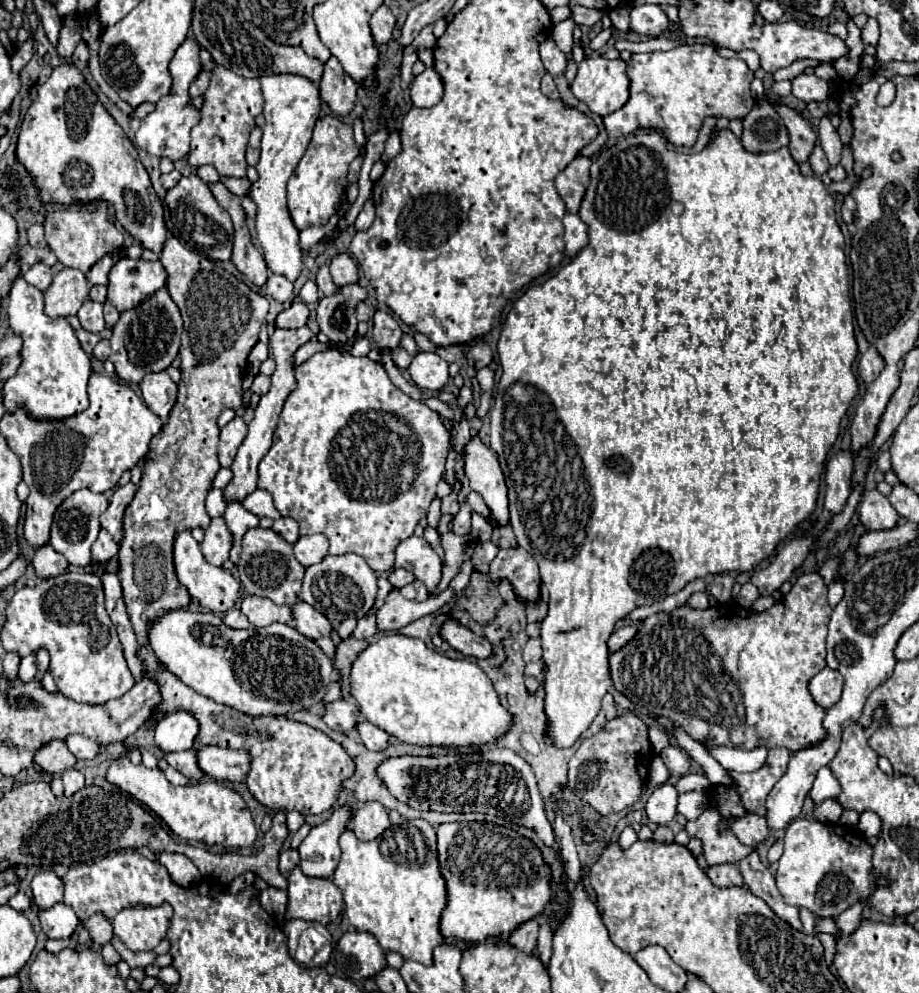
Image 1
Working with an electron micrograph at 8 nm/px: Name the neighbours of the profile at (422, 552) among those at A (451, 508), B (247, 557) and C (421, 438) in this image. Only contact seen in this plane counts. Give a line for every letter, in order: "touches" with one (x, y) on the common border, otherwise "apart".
A: apart
B: apart
C: touches (396, 549)

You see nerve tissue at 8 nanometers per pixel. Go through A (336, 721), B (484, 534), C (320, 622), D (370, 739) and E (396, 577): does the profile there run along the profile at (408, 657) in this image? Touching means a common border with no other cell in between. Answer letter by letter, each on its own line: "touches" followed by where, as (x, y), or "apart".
A: touches (357, 705)
B: apart
C: apart
D: touches (376, 726)
E: apart

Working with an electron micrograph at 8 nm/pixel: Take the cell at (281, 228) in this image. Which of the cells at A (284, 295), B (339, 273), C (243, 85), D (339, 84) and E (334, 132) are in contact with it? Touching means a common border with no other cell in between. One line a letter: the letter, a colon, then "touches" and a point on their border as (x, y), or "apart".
A: touches (282, 276)
B: apart
C: touches (262, 94)
D: touches (319, 92)
E: touches (290, 176)

